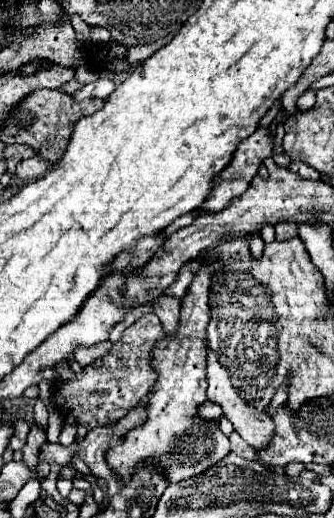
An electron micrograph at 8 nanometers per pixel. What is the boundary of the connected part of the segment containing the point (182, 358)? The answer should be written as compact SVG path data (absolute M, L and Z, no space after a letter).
M202 263L202 267L198 269L198 273L194 275L186 297L182 299L182 307L180 307L180 329L176 333L166 333L166 339L160 339L150 353L150 367L156 371L156 381L150 389L150 393L144 399L146 405L146 421L134 429L130 429L126 433L126 437L112 445L106 451L106 463L110 467L110 471L114 471L114 475L118 475L118 485L124 487L130 483L136 467L140 463L144 465L154 465L156 469L160 469L160 473L168 479L168 483L180 483L184 479L196 477L200 473L204 473L206 469L210 469L212 465L216 465L220 459L224 459L230 453L230 441L228 437L220 431L216 421L208 421L202 419L198 415L198 407L204 405L208 401L206 397L206 355L208 355L208 345L206 345L206 327L210 323L210 307L208 307L208 295L210 295L210 279L212 275L222 267L222 263Z

